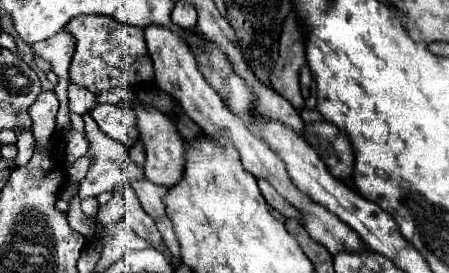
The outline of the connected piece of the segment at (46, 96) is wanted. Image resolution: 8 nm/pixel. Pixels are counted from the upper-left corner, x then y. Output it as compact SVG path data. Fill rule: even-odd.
M42 91L40 97L32 103L28 115L32 117L32 131L38 147L48 145L48 139L56 127L56 113L58 113L58 97L54 91Z

